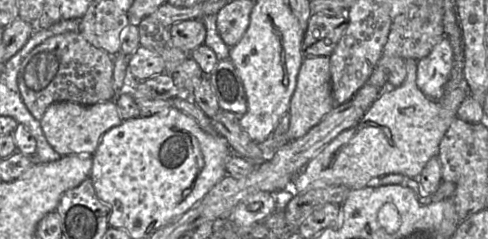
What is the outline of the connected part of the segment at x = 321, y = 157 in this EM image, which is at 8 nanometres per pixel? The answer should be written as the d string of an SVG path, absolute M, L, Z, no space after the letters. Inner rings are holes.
M407 59L405 64L407 75L404 82L398 87L385 88L357 124L340 132L307 163L292 181L291 189L294 193L302 193L312 187L332 185L359 189L367 186L372 179L388 174L402 174L407 178L417 179L428 161L438 156L440 141L457 117L460 104L472 94L464 82L454 90L446 92L440 99L430 99L417 86L416 60Z

